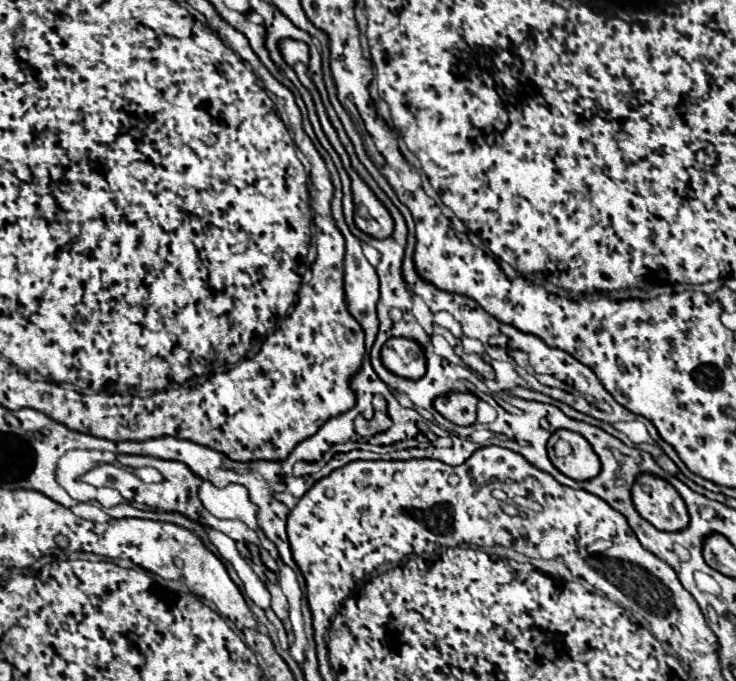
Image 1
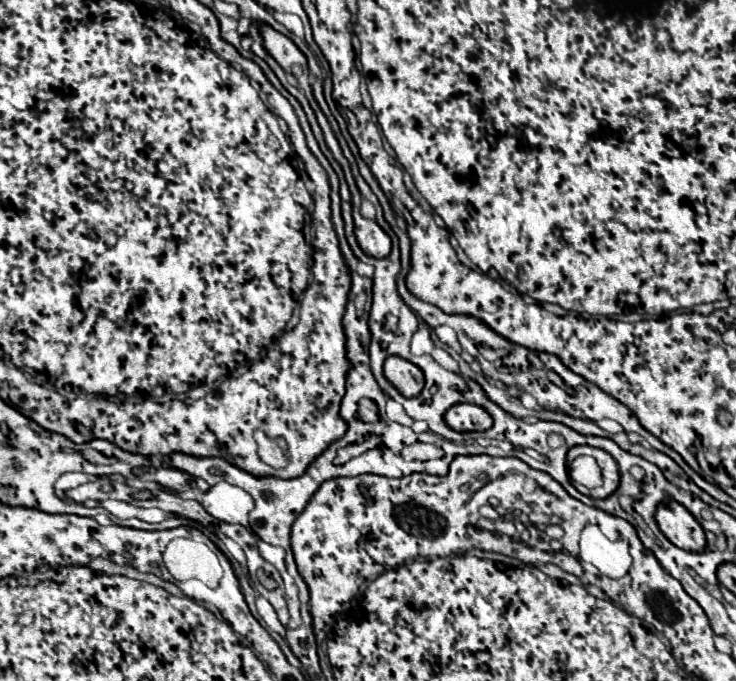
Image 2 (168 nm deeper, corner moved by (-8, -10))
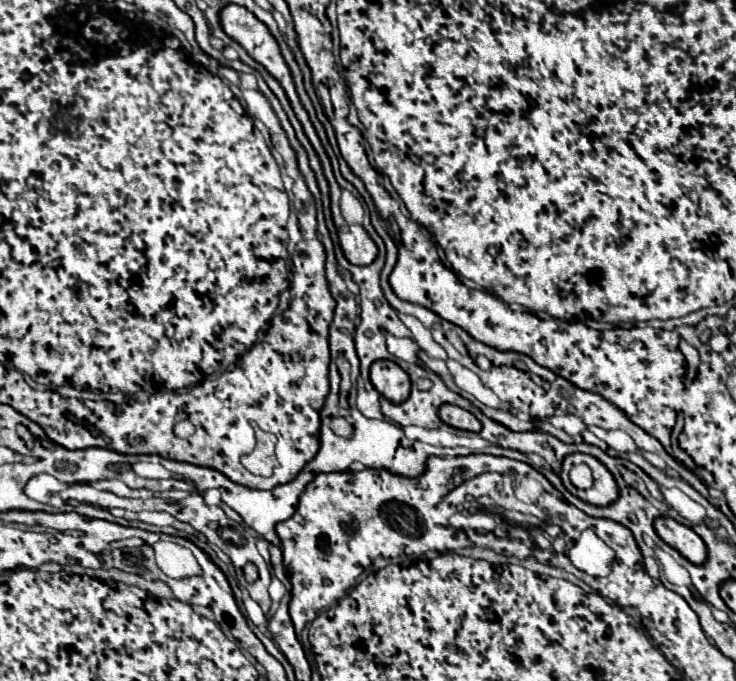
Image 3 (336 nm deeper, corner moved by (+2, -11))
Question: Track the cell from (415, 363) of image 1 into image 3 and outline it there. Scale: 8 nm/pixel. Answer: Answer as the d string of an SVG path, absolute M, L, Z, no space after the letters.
M376 361L370 367L372 385L392 403L402 403L410 395L410 377L394 361Z

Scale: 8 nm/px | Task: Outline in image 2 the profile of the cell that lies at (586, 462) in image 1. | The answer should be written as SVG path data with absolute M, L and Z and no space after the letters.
M574 446L574 448L570 448L570 452L568 452L568 462L574 460L574 458L578 458L578 456L582 456L582 454L588 454L588 456L594 456L594 458L596 458L596 462L598 462L598 466L600 466L600 470L602 470L602 476L604 476L604 484L602 484L600 488L592 488L592 490L590 490L590 488L586 488L586 486L582 486L582 484L572 482L574 488L576 488L578 492L590 496L590 498L608 498L610 494L614 494L614 490L618 490L618 486L620 486L620 472L618 472L616 460L614 460L608 452L604 452L604 450L600 450L600 448Z

